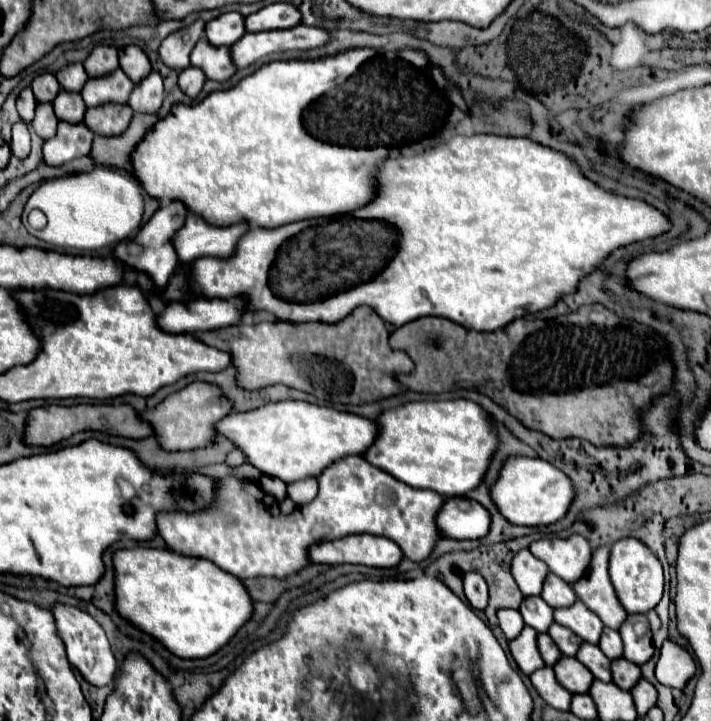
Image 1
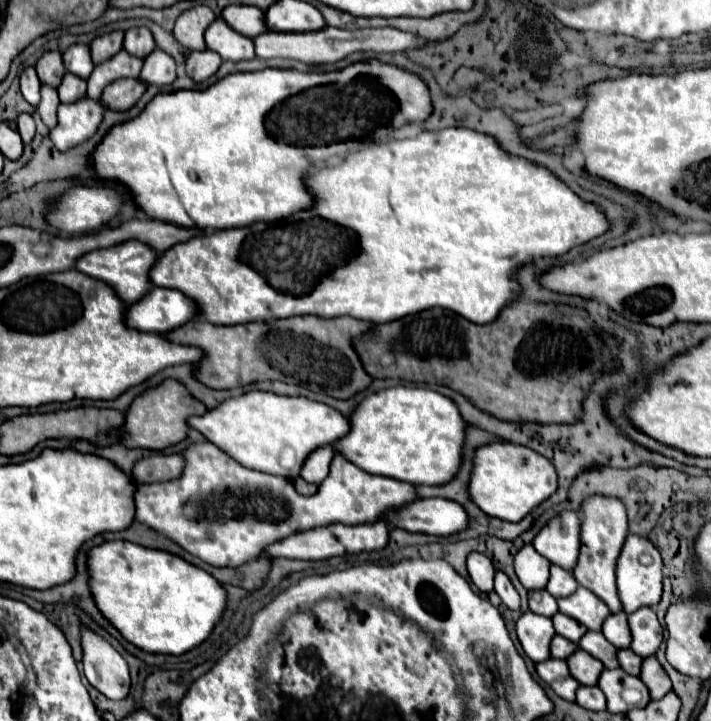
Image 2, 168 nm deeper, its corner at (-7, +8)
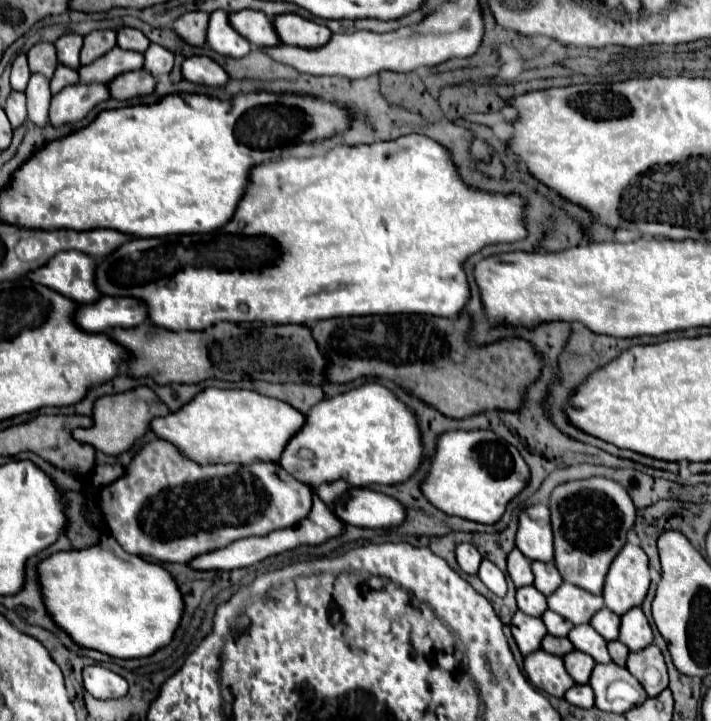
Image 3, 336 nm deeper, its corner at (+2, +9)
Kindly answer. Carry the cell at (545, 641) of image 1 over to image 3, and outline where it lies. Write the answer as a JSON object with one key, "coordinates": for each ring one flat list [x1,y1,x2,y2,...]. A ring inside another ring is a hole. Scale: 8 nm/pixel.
{"coordinates":[[547,634,541,642,541,648,549,654,553,654,553,652,567,652,569,654,573,650,573,644,571,644,569,638,557,638,557,636]]}

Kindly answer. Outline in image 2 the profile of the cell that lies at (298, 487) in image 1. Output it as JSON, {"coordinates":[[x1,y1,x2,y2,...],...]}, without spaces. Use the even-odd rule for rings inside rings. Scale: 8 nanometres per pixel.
{"coordinates":[[386,387,378,393,366,395,348,417,350,431,338,441,314,449,304,465,302,479,308,483,322,483,328,475,334,453,354,463,370,475,392,477,412,485,442,485,456,473,462,463,462,439,466,425,452,401,436,391,422,387]]}

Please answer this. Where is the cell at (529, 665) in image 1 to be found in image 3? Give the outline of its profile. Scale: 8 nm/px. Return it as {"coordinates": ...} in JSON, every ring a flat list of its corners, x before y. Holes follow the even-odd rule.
{"coordinates":[[517,612,511,622,511,634,523,656,537,652,541,648,541,640,547,634,547,628,541,618,531,618,523,612]]}

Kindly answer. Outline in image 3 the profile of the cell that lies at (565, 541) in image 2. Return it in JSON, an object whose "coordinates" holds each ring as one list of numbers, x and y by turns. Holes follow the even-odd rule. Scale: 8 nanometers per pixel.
{"coordinates":[[535,504,525,508,519,514,519,530,517,530,517,548,529,560,553,562,555,546,551,532,551,512,543,504]]}

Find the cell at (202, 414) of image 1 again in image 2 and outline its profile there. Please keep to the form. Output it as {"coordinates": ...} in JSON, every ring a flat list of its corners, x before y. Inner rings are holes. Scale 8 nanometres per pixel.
{"coordinates":[[164,379,160,385,142,391,130,403,124,415,124,429,120,431,120,443,128,449,138,447,138,449,152,449,152,451,160,451,168,445,176,445,178,441,186,439,188,433,186,419,192,415,200,415,204,411,206,407,200,401,196,401,180,381]]}

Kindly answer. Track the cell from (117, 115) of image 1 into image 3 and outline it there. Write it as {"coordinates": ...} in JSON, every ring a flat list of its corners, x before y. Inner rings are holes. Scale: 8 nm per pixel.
{"coordinates":[[133,70,119,74,115,80,107,84,111,98,115,100,129,100,135,96,145,96,155,90,155,78,145,70]]}

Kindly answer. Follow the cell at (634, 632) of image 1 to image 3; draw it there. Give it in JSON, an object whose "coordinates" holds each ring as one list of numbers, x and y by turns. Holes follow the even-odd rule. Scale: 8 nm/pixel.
{"coordinates":[[631,608,621,616,619,642,623,642,631,652,639,652,647,644,653,644,653,630,641,608]]}

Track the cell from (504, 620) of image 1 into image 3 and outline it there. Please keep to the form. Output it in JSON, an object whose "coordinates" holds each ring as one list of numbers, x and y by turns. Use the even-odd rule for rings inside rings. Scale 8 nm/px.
{"coordinates":[[483,560,477,576,483,580,483,584,485,584,493,594,497,594,497,596,501,596,501,598,507,594,505,576,503,576,503,572,501,572,493,562]]}

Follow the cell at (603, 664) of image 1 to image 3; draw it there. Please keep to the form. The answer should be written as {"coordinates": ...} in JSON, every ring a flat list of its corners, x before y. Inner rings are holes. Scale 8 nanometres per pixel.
{"coordinates":[[583,624,583,626,575,626,569,632,569,640,573,642,573,646,589,656,593,656,597,662,601,664,609,664,611,656,607,652,607,642,601,634,597,634,593,630,591,624]]}

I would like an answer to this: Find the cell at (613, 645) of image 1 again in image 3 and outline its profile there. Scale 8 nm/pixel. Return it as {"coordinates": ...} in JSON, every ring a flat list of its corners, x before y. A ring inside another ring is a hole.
{"coordinates":[[601,608,593,618,591,618,591,626,609,642,609,640,617,640,619,638,619,624,621,624,621,618,607,610,607,608]]}

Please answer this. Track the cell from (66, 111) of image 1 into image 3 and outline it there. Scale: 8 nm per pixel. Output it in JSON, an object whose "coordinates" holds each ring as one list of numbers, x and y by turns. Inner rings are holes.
{"coordinates":[[57,66,55,76,51,78,51,94,57,94,57,92,61,92,65,86,71,86,71,84,77,84,77,82,79,82,77,70,67,68,67,66]]}

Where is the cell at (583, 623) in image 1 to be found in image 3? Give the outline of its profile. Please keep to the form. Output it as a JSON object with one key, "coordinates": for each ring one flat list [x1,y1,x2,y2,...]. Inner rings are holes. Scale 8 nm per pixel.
{"coordinates":[[563,582,551,596,547,596,549,610,577,624,587,624,595,612,603,608,603,598,591,592]]}

